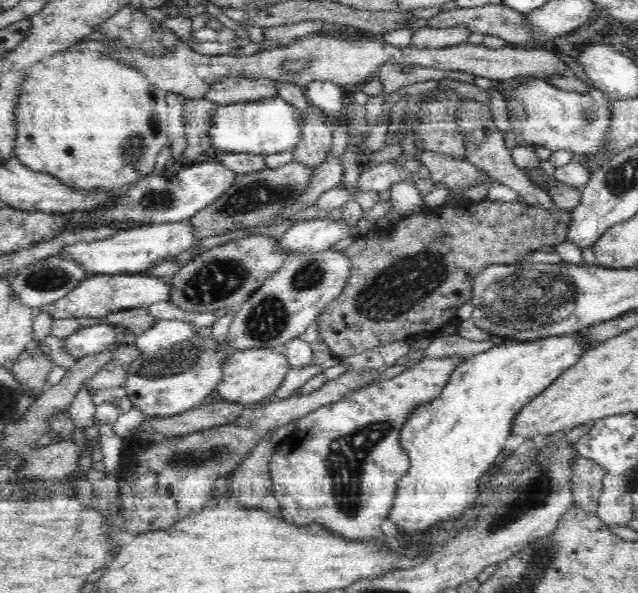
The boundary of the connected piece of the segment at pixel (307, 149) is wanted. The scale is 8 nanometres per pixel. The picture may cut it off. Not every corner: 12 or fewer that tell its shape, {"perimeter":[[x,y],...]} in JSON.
{"perimeter":[[306,117],[293,161],[318,167],[327,159],[332,126]]}

